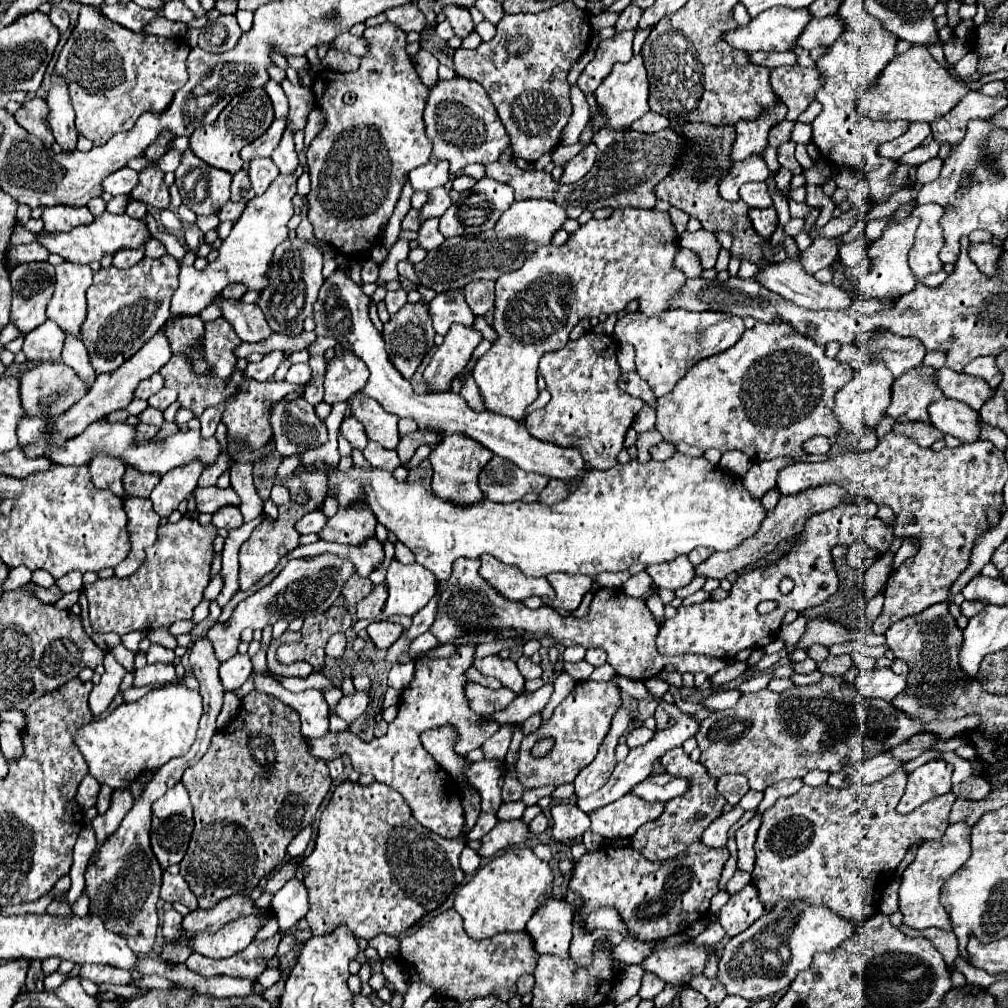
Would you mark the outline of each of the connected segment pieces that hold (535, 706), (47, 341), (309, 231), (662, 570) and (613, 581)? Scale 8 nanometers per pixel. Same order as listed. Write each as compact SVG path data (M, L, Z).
M547 683L543 685L541 689L537 689L535 693L529 693L529 695L521 695L521 697L515 697L505 709L493 713L493 715L485 715L481 717L483 721L495 721L499 725L505 725L505 723L523 723L525 719L529 719L531 715L543 711L543 707L547 705L549 697L553 693L553 685Z
M47 319L43 325L27 333L23 353L31 361L59 361L63 341L65 333L59 329L59 325L55 325L55 321Z
M303 197L303 206L301 208L301 223L299 223L299 227L297 227L297 237L299 239L307 239L309 243L313 243L317 249L321 249L321 245L319 245L319 241L315 239L315 235L313 235L313 227L311 227L311 223L309 219L307 219L307 213L309 210L309 204L307 201L307 197Z
M683 555L683 557L677 557L675 561L669 561L669 563L649 565L647 573L651 575L653 583L659 589L677 591L677 589L689 585L689 581L695 577L695 567L687 559L687 555Z
M623 571L623 573L601 573L601 575L595 575L595 581L599 581L603 587L621 587L629 577L631 577L629 571Z

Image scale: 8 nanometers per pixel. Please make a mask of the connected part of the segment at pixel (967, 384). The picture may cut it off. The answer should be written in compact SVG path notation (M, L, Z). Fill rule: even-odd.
M947 367L937 371L937 385L941 387L941 391L947 399L963 401L975 411L979 411L983 407L983 403L993 397L993 393L991 393L993 389L979 377L971 377L967 373L957 373Z

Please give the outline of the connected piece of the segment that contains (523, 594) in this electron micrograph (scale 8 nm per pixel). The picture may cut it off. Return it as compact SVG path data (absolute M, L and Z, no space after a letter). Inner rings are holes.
M483 555L481 557L481 567L479 567L479 575L505 599L509 601L525 601L527 597L555 597L549 581L545 577L539 579L529 579L523 577L523 573L519 573L519 569L511 567L511 565L503 565L499 563L499 559L491 557L491 555Z

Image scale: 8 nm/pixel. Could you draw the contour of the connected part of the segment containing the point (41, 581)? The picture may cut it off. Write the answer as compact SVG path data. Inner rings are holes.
M41 569L33 571L33 579L31 579L31 581L37 583L37 585L41 585L41 587L51 587L51 585L55 585L53 575L47 573L47 571L41 571Z

